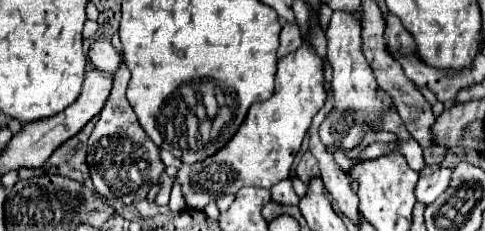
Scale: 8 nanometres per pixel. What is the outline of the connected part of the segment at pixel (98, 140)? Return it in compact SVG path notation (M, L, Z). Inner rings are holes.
M121 63L121 69L115 75L113 89L109 93L109 99L89 137L87 165L91 171L95 191L99 195L103 195L109 203L135 205L147 199L149 189L157 183L165 165L159 159L159 147L153 145L153 141L149 141L145 129L141 129L141 123L125 97L127 83L129 83L129 69L125 67L125 63Z

